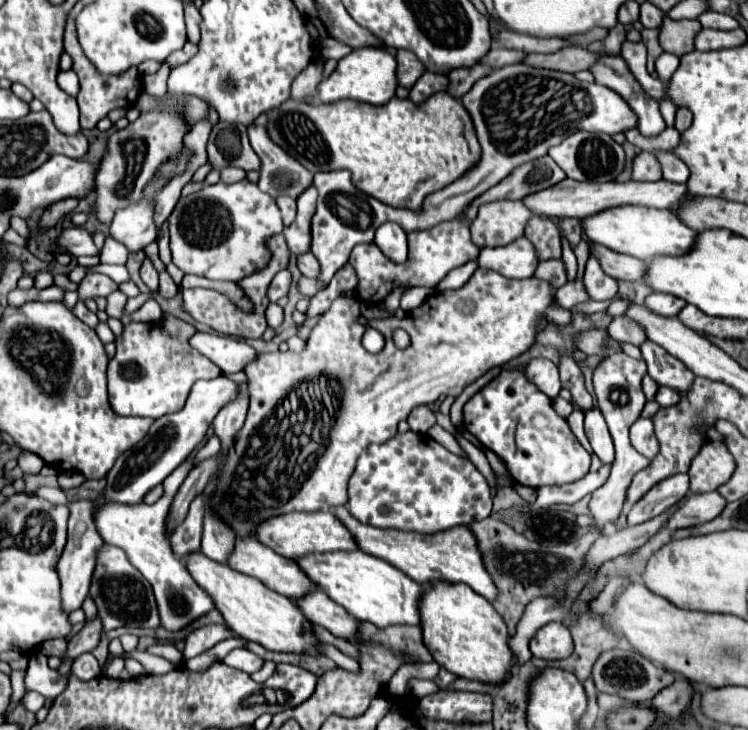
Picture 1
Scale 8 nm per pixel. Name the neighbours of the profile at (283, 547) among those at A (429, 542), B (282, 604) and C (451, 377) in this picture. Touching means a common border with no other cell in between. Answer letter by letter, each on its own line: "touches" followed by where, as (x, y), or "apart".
A: touches (345, 527)
B: apart
C: touches (287, 513)

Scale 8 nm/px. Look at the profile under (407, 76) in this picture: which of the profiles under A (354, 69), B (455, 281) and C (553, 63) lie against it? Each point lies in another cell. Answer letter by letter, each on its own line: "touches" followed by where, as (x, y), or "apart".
A: touches (396, 70)
B: apart
C: apart

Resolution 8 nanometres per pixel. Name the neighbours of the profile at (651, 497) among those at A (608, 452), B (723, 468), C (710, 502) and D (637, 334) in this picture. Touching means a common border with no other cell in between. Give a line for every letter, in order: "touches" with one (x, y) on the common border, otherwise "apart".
A: apart
B: touches (689, 482)
C: touches (680, 500)
D: apart

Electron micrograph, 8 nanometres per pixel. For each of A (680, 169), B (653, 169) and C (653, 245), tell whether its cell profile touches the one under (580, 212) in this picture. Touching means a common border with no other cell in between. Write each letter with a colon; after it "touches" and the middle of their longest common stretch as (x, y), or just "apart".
A: touches (673, 181)
B: touches (646, 180)
C: touches (625, 205)

